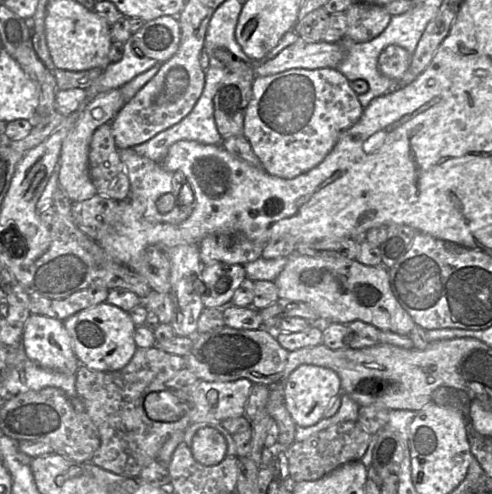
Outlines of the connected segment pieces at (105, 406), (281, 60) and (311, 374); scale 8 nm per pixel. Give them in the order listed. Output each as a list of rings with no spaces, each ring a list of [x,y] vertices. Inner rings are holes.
[[[155,345],[137,347],[129,363],[116,371],[97,371],[80,365],[76,372],[76,392],[85,412],[100,435],[100,446],[91,463],[112,473],[138,477],[144,467],[157,460],[165,441],[175,432],[184,432],[189,425],[190,411],[175,422],[150,419],[144,409],[144,400],[151,392],[167,390],[167,381],[185,367],[185,357],[167,353]]]
[[[301,37],[274,58],[255,68],[255,76],[269,76],[290,69],[336,69],[345,56],[340,43],[311,42]]]
[[[303,364],[298,366],[283,382],[284,404],[295,424],[309,427],[316,424],[331,405],[341,395],[341,380],[338,374],[325,367]]]

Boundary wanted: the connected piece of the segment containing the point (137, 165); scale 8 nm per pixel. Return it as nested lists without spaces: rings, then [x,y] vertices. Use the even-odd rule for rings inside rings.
[[[133,148],[119,149],[121,160],[126,164],[126,173],[130,181],[129,200],[136,211],[147,220],[158,223],[180,224],[192,213],[193,206],[185,206],[179,201],[181,184],[175,180],[174,173],[167,171],[162,165],[154,160],[137,154]],[[171,193],[176,198],[174,207],[167,213],[160,213],[156,202],[160,196]]]

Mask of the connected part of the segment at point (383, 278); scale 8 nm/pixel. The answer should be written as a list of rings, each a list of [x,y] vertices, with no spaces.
[[[296,251],[289,256],[288,262],[275,279],[279,298],[302,302],[311,307],[322,323],[334,322],[349,324],[355,320],[373,325],[380,331],[393,332],[401,336],[409,336],[415,326],[411,316],[403,309],[394,296],[388,269],[383,265],[367,266],[358,261],[346,258],[317,258],[298,254]]]

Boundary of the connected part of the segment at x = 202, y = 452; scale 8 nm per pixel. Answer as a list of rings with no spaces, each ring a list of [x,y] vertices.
[[[204,427],[195,433],[190,449],[196,461],[213,466],[226,457],[227,441],[216,428]]]

